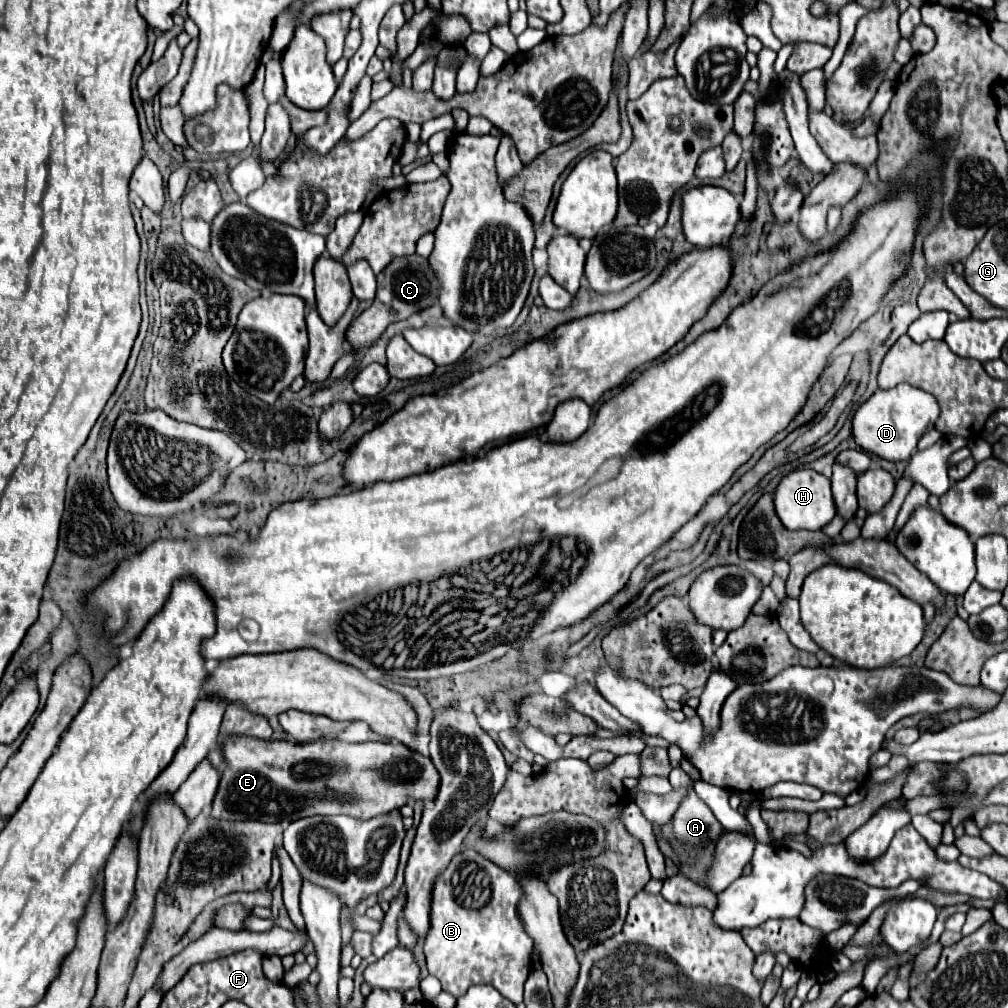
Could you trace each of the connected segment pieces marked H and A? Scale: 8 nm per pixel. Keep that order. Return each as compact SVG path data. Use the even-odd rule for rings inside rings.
M794 470L784 476L774 492L776 514L788 530L820 530L836 516L830 480L814 470Z
M676 768L670 772L672 788L684 788L686 796L680 802L678 810L672 816L672 832L674 840L682 844L682 848L694 856L698 848L708 848L710 844L718 844L718 840L726 834L724 826L716 820L712 810L698 798L692 788L692 780L684 770Z

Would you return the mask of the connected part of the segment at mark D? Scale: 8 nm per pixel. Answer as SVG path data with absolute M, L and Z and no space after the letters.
M898 384L890 390L876 390L854 414L852 430L856 444L872 452L884 460L908 460L916 452L918 440L934 428L936 420L940 416L938 400L916 386L910 384Z

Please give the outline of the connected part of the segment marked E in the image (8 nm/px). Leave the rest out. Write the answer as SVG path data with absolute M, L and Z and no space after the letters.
M232 738L232 742L228 742L228 746L224 748L224 756L228 758L228 766L222 772L220 778L220 786L216 792L216 798L212 802L212 818L216 820L260 820L260 822L294 822L298 818L306 818L306 816L316 816L316 814L346 814L358 820L370 820L376 814L384 814L396 808L402 808L404 804L408 804L410 800L430 800L432 796L436 796L436 786L440 784L440 776L438 770L434 768L432 760L416 750L410 750L408 746L404 746L402 742L342 742L342 740L328 740L328 742L310 742L310 744L290 744L284 740L274 740L274 742L260 742L256 738Z

